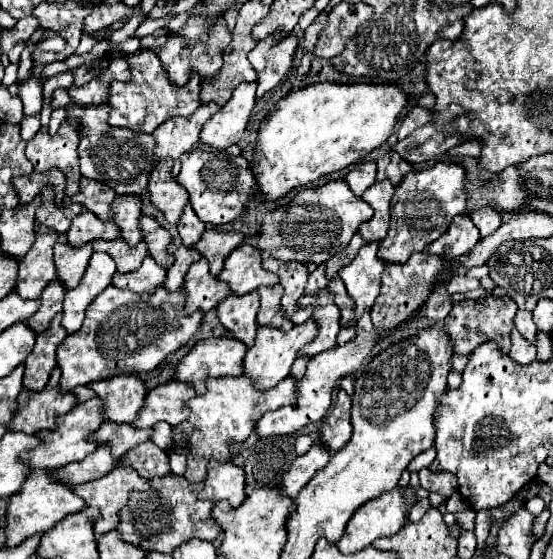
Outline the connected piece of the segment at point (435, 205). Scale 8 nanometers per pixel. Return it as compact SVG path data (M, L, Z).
M435 162L423 170L411 170L395 188L391 202L389 234L379 246L379 258L403 264L413 252L423 252L427 244L437 240L453 218L467 210L467 178L465 166L453 162Z

